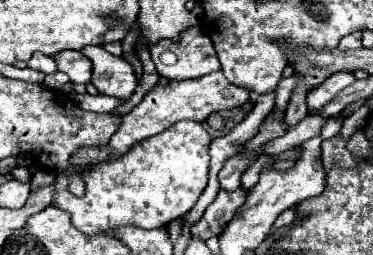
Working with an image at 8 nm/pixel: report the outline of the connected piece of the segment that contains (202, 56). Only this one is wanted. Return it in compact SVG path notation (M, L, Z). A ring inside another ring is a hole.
M198 26L184 30L180 42L162 40L160 44L154 44L154 48L150 48L150 54L158 74L164 76L166 80L194 80L220 68L212 40ZM166 50L174 50L176 64L172 66L162 64L160 54Z

